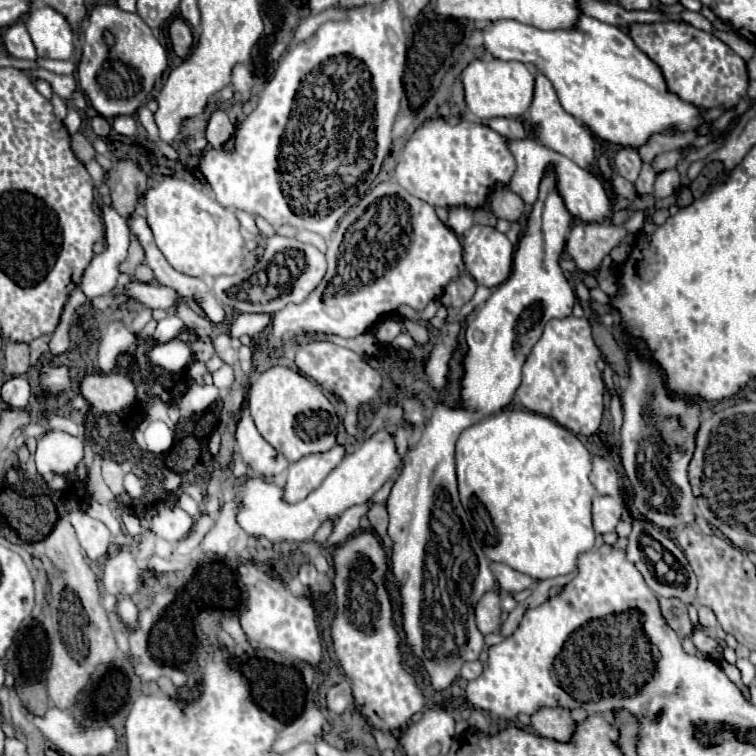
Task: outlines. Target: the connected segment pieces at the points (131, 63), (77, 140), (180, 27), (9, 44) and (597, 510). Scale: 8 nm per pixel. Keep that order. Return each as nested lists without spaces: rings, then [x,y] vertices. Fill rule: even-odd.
[[[96,5],[92,9],[84,31],[78,83],[102,117],[112,119],[118,115],[132,115],[148,101],[156,79],[166,67],[166,49],[154,39],[152,29],[136,13],[120,11],[116,5]]]
[[[74,133],[74,135],[72,135],[72,149],[74,149],[76,157],[78,157],[82,163],[88,163],[88,161],[94,159],[94,155],[96,155],[94,147],[90,145],[90,141],[88,141],[82,133]]]
[[[174,19],[174,23],[170,25],[170,37],[172,37],[174,53],[178,57],[188,55],[190,45],[192,45],[192,31],[190,31],[190,27],[182,19]]]
[[[18,21],[8,27],[4,35],[4,47],[16,59],[36,59],[36,51],[24,21]]]
[[[600,497],[592,501],[592,525],[596,535],[604,535],[616,529],[626,505],[622,497]]]

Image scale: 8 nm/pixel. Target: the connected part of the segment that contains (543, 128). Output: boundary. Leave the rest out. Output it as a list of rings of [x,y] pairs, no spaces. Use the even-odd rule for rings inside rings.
[[[536,73],[536,89],[534,89],[534,101],[530,105],[530,109],[526,111],[524,119],[534,127],[534,133],[536,133],[536,139],[552,149],[552,151],[558,151],[560,155],[568,157],[570,161],[574,161],[578,167],[582,169],[588,169],[596,155],[594,155],[594,137],[590,133],[588,127],[584,127],[584,123],[580,123],[578,119],[574,119],[572,115],[568,115],[562,107],[560,107],[560,101],[556,99],[556,93],[552,91],[552,83],[548,83],[548,79],[540,73]]]

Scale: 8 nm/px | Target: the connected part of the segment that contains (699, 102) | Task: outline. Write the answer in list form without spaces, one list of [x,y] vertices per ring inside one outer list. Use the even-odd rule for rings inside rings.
[[[658,21],[650,25],[636,23],[628,29],[628,35],[636,43],[636,47],[660,67],[668,91],[678,95],[682,101],[698,107],[700,113],[706,113],[714,107],[724,107],[724,111],[728,111],[736,107],[738,101],[746,95],[746,61],[716,35],[700,31],[682,21]]]

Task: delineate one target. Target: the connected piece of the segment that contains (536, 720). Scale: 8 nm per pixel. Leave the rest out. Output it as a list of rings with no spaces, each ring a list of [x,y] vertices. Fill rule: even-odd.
[[[540,709],[536,715],[532,715],[532,729],[546,739],[568,743],[576,731],[576,721],[566,709]]]

